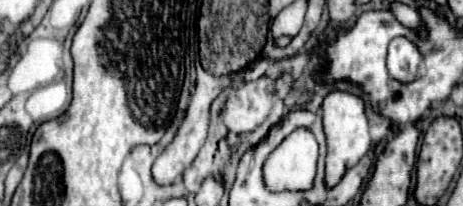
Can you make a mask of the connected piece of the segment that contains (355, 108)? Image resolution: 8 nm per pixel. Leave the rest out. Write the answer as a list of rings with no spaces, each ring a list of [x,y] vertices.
[[[331,91],[323,103],[321,103],[321,113],[323,113],[323,127],[327,135],[327,185],[333,187],[347,169],[357,165],[357,161],[367,155],[371,147],[371,137],[369,137],[369,121],[365,113],[365,101],[353,93],[347,91]]]

